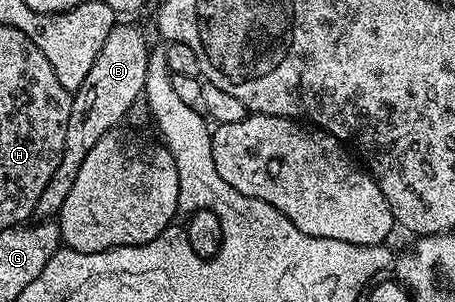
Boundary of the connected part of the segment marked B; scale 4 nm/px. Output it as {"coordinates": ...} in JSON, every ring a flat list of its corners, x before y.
{"coordinates":[[115,24,108,39,104,39,104,47,100,47,100,55,96,55,96,63,92,63,92,71,88,71,88,79,73,90,66,150,60,159,60,167,56,167,56,175,52,175,48,187,44,187,44,195,40,195,38,200,36,213,39,218,50,219,57,214,64,199,68,199,68,191,72,191,72,183,76,183,76,171,80,171,84,155,100,143,105,133,118,127,122,120,127,120,131,107,143,96,151,60,145,35,134,25]]}

